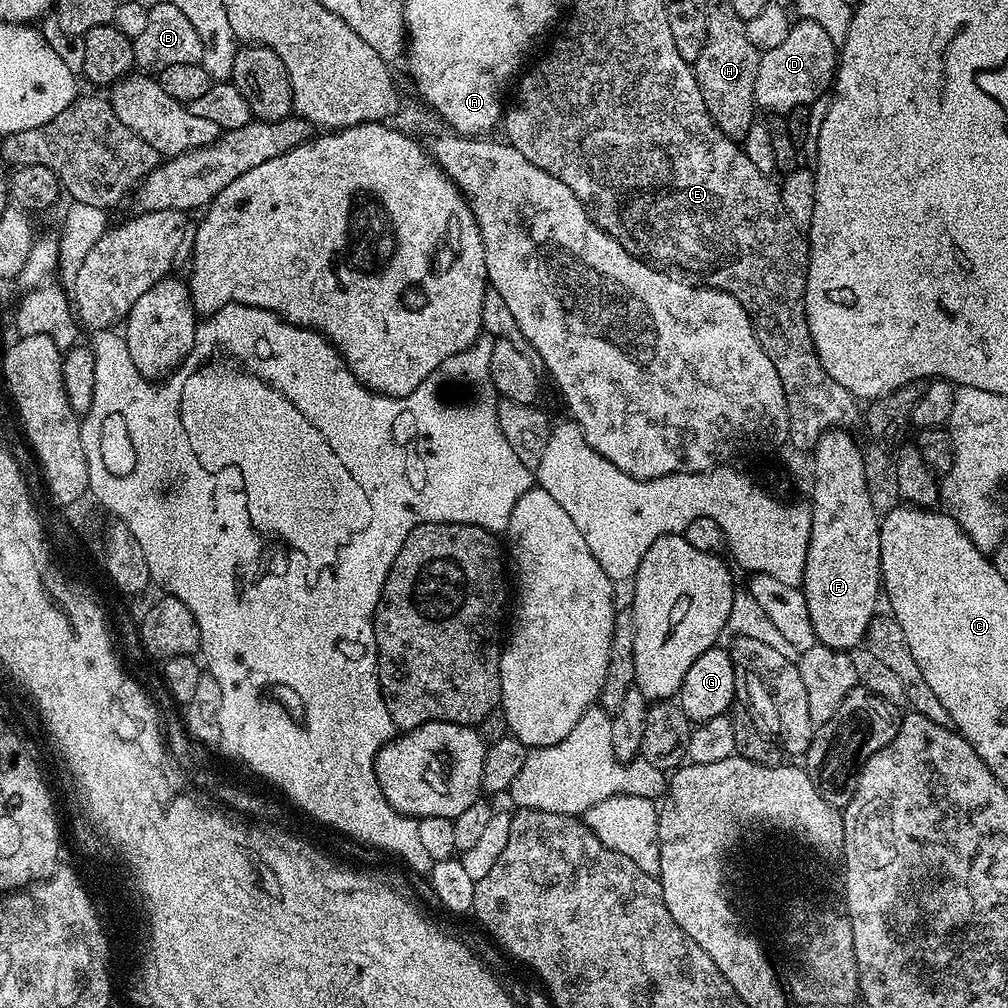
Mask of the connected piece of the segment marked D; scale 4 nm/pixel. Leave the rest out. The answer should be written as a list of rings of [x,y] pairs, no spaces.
[[[803,18],[797,19],[795,23],[792,25],[792,29],[790,30],[790,34],[786,34],[786,38],[784,41],[780,43],[778,46],[774,46],[774,50],[770,50],[769,52],[763,53],[760,58],[760,65],[758,66],[758,78],[754,84],[754,92],[756,98],[756,106],[757,109],[764,110],[764,108],[769,108],[769,113],[772,114],[788,114],[788,111],[791,108],[796,108],[799,104],[812,104],[816,99],[819,98],[820,95],[823,94],[824,91],[831,89],[833,87],[835,78],[836,78],[836,65],[838,63],[838,44],[837,41],[832,40],[830,38],[830,34],[826,34],[826,30],[822,30],[822,26],[818,26],[818,22],[814,22],[813,20],[805,20]]]

